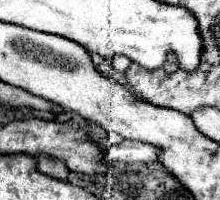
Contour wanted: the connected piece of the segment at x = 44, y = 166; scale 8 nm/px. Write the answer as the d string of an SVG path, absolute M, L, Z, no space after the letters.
M39 155L37 157L37 169L49 177L55 177L55 179L61 179L65 181L67 175L69 175L69 169L63 165L63 161L55 161L51 157L43 157Z

